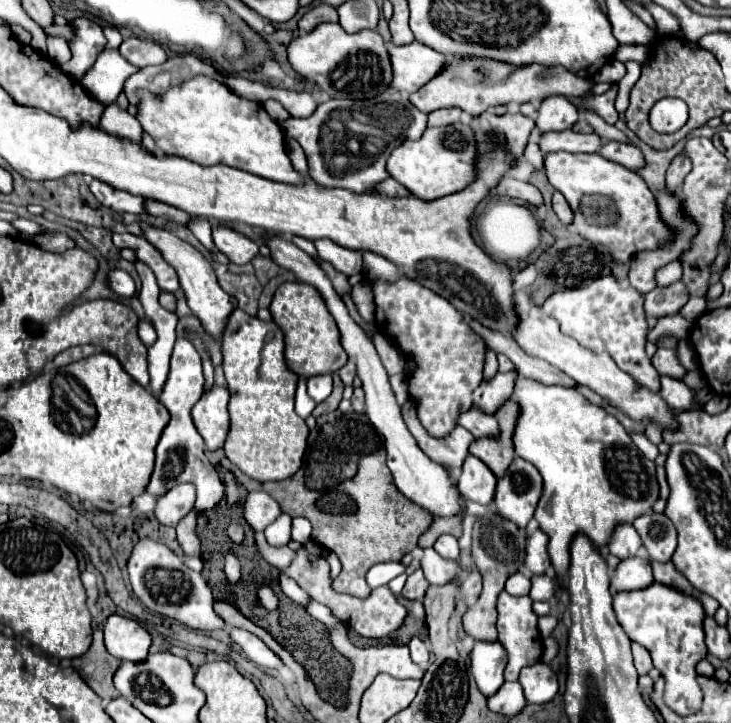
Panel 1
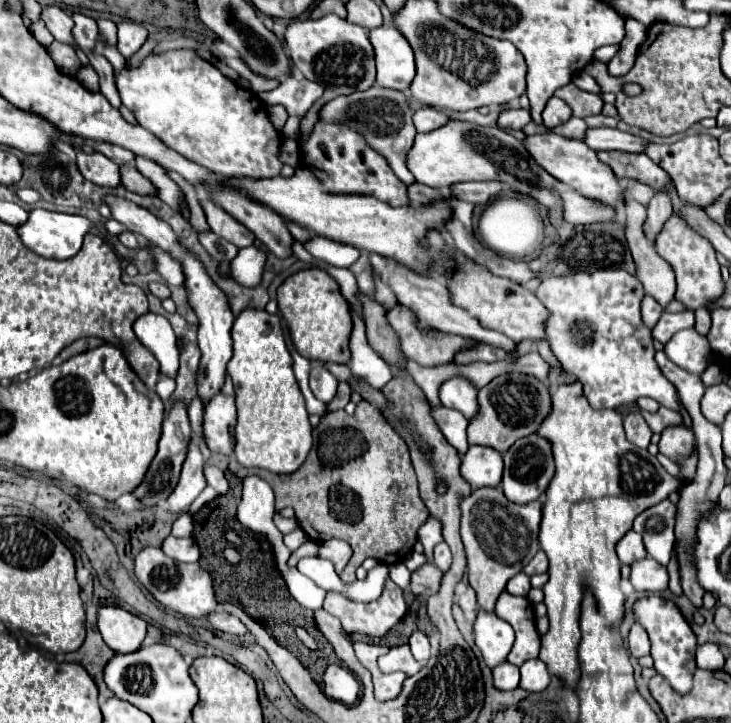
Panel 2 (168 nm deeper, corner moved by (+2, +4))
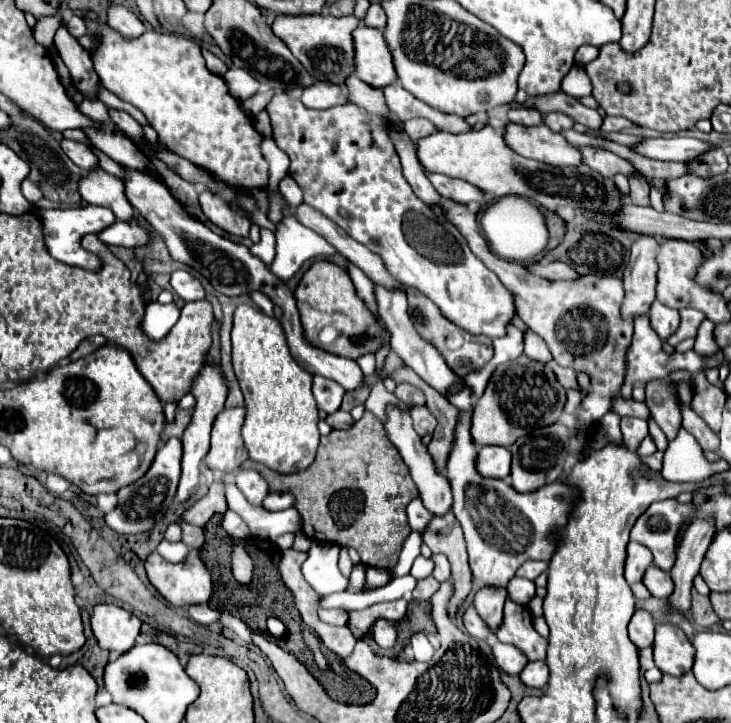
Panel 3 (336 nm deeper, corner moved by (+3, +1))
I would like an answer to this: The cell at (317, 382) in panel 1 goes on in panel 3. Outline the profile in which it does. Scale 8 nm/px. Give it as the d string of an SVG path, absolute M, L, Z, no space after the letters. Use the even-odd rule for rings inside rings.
M314 376L312 392L318 402L318 408L324 410L326 414L336 412L342 404L342 398L344 398L342 386L338 386L338 382L332 382L330 378L322 378L322 376Z

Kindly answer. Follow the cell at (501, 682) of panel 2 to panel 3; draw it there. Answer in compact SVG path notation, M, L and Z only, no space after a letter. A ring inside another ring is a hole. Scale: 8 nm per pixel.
M502 642L492 644L492 654L494 654L496 666L510 676L518 676L524 670L524 666L528 664L528 660L522 656L522 652L518 648L502 644Z

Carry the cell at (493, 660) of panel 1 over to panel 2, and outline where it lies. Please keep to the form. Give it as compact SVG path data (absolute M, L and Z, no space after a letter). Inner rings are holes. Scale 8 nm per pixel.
M479 609L475 621L475 643L481 649L487 667L493 669L507 659L513 647L513 627L497 617L495 611Z

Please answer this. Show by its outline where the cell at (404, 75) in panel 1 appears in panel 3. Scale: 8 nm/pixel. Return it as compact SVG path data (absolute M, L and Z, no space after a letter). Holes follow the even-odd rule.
M360 24L354 30L354 50L356 50L356 76L378 90L396 82L396 70L392 62L390 48L386 46L382 30L368 28Z

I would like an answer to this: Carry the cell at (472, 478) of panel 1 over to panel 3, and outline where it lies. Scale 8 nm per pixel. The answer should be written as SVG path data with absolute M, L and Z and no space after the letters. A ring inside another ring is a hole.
M482 446L476 456L476 470L484 478L504 480L510 474L510 450L504 446Z

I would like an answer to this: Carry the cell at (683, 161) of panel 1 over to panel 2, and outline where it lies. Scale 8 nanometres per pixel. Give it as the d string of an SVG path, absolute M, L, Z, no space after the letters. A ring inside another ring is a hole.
M657 191L647 207L647 219L643 223L645 237L655 239L671 215L673 215L673 211L671 211L671 203L667 203L667 193Z

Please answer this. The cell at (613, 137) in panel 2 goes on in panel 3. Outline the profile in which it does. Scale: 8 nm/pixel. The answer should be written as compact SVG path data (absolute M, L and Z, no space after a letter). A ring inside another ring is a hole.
M644 138L642 142L630 146L632 152L642 154L652 160L674 160L688 162L698 154L706 152L710 144L696 138Z

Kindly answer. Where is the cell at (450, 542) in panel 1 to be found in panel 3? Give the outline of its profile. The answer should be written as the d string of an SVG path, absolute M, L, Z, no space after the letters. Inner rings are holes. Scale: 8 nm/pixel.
M434 554L432 556L432 562L434 562L434 572L432 576L438 580L438 582L446 582L450 578L450 562L444 554Z

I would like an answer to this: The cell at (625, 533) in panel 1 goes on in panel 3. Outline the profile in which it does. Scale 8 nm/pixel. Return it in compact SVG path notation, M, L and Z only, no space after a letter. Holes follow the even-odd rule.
M628 542L626 552L628 552L628 556L626 556L626 566L624 566L624 576L626 576L628 584L640 582L644 570L652 564L652 552L636 542Z

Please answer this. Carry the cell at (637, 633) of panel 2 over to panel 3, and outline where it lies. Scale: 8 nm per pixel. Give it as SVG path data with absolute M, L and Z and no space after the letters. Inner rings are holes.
M642 610L636 612L628 624L628 632L630 632L630 640L636 644L638 650L652 646L652 640L654 640L652 616Z

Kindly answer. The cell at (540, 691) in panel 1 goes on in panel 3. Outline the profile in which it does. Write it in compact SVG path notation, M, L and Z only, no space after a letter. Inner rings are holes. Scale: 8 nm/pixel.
M528 662L520 674L520 680L528 688L542 688L548 684L548 666L544 662Z

